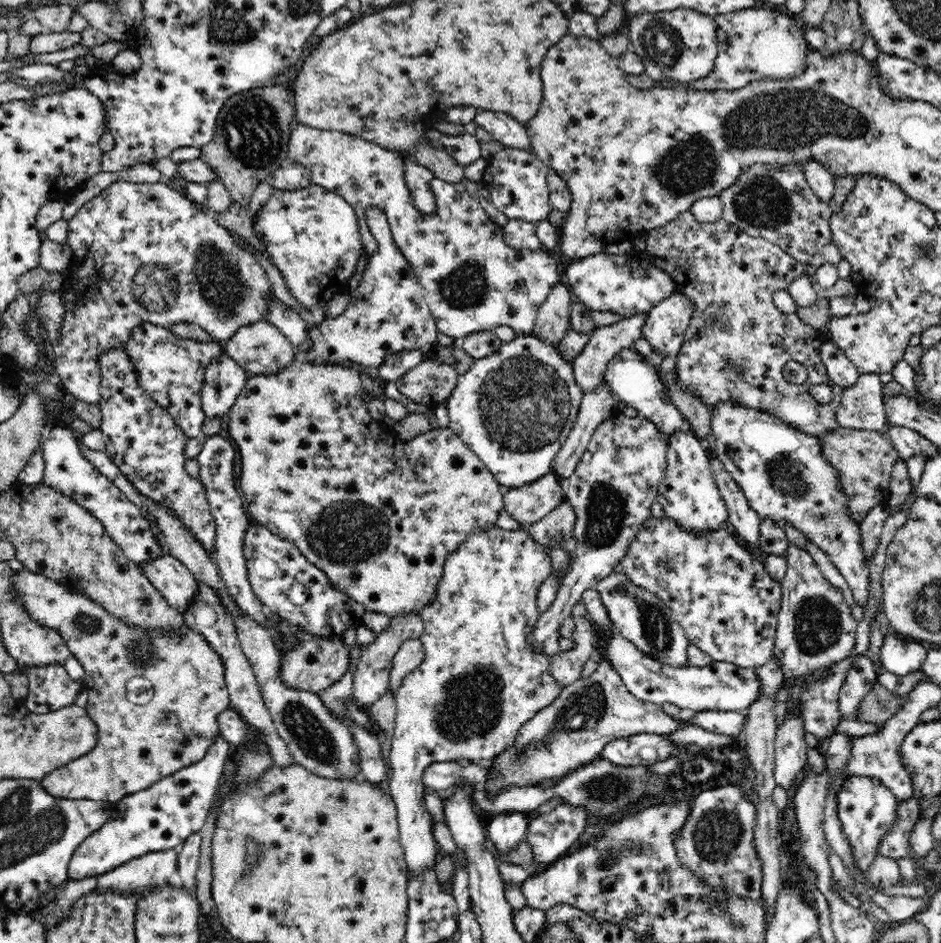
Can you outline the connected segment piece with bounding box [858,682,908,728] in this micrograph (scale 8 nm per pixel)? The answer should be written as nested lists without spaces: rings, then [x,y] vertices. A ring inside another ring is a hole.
[[[880,682],[870,690],[868,696],[862,698],[860,708],[858,708],[858,720],[860,722],[870,722],[876,726],[886,726],[890,718],[894,718],[898,714],[898,710],[906,704],[908,696],[900,696],[890,692],[888,688],[884,688]],[[888,706],[888,710],[884,708]]]

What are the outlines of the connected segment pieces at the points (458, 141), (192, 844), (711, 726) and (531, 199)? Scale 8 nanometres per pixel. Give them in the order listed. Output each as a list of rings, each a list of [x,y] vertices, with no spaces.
[[[430,128],[428,136],[434,140],[436,146],[442,146],[444,150],[450,152],[450,156],[454,156],[454,160],[464,168],[472,162],[482,160],[482,150],[480,150],[480,142],[476,140],[476,136],[464,132],[458,138],[456,136],[448,136],[448,134],[440,134],[438,130]]]
[[[192,834],[178,848],[178,872],[180,872],[180,878],[182,878],[182,888],[186,892],[194,892],[194,888],[196,888],[200,848],[202,848],[202,836],[200,834]]]
[[[686,712],[688,726],[696,726],[714,734],[736,736],[746,722],[744,712]]]
[[[502,148],[492,160],[486,160],[488,168],[482,178],[482,186],[490,192],[494,208],[506,214],[510,220],[524,220],[530,224],[538,224],[542,220],[548,222],[548,216],[554,212],[550,204],[550,166],[538,160],[536,152],[530,150],[514,150]]]

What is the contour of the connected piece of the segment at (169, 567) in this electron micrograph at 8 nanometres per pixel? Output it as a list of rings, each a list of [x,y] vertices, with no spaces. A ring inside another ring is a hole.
[[[162,552],[156,558],[140,562],[140,568],[146,578],[162,592],[164,600],[176,612],[184,614],[198,590],[196,576],[170,552]]]

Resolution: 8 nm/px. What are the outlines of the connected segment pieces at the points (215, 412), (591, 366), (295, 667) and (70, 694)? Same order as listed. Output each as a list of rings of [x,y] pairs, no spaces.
[[[226,352],[214,356],[206,366],[202,382],[202,406],[206,410],[206,418],[214,420],[228,414],[242,394],[248,378],[246,368]]]
[[[638,314],[632,318],[622,318],[620,322],[612,324],[612,326],[604,326],[604,328],[596,328],[590,334],[588,344],[584,346],[584,350],[576,356],[576,360],[572,362],[574,368],[574,378],[578,382],[578,386],[582,388],[582,394],[586,396],[588,392],[594,392],[600,386],[606,386],[606,370],[608,370],[608,362],[612,358],[616,358],[616,354],[624,348],[630,348],[634,344],[634,340],[638,340],[642,336],[642,326],[646,322],[648,314]]]
[[[340,636],[312,638],[306,644],[302,644],[298,650],[286,650],[286,654],[280,652],[278,680],[288,690],[320,694],[322,690],[332,688],[346,674],[350,656],[352,656],[352,648],[344,648],[342,642],[340,642]]]
[[[64,666],[26,668],[24,674],[30,680],[30,692],[22,704],[32,714],[48,714],[58,712],[64,706],[72,706],[82,692],[82,686],[68,676]]]

